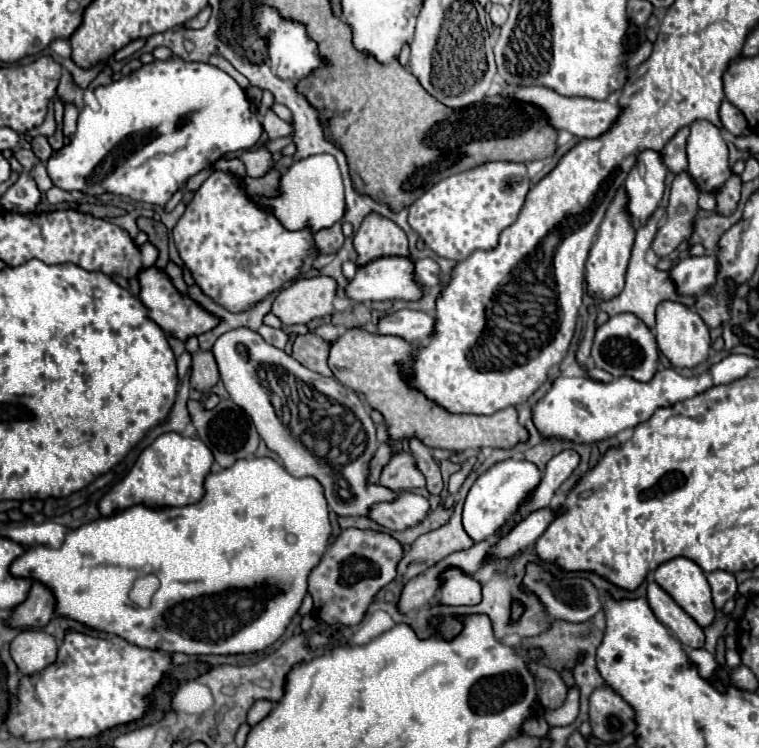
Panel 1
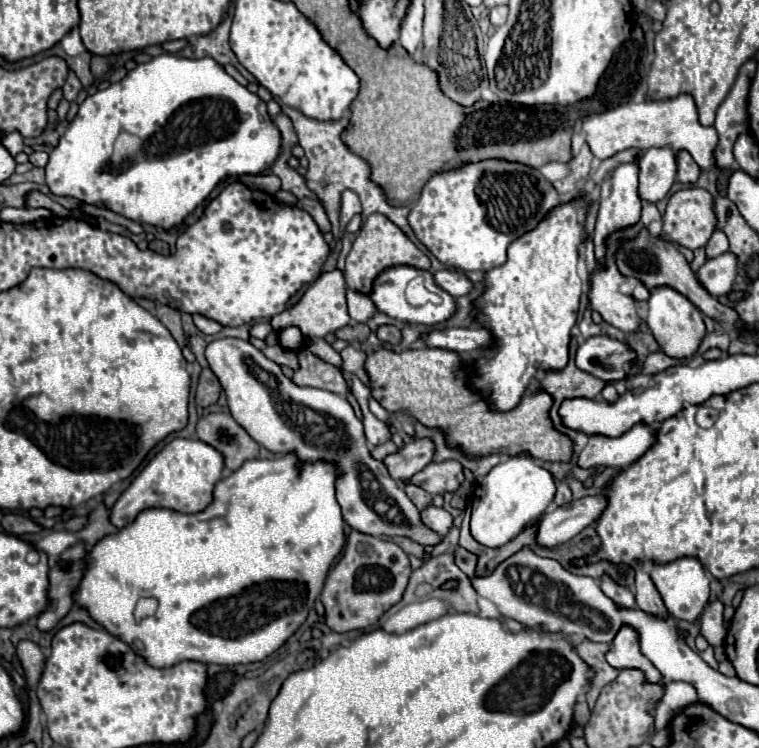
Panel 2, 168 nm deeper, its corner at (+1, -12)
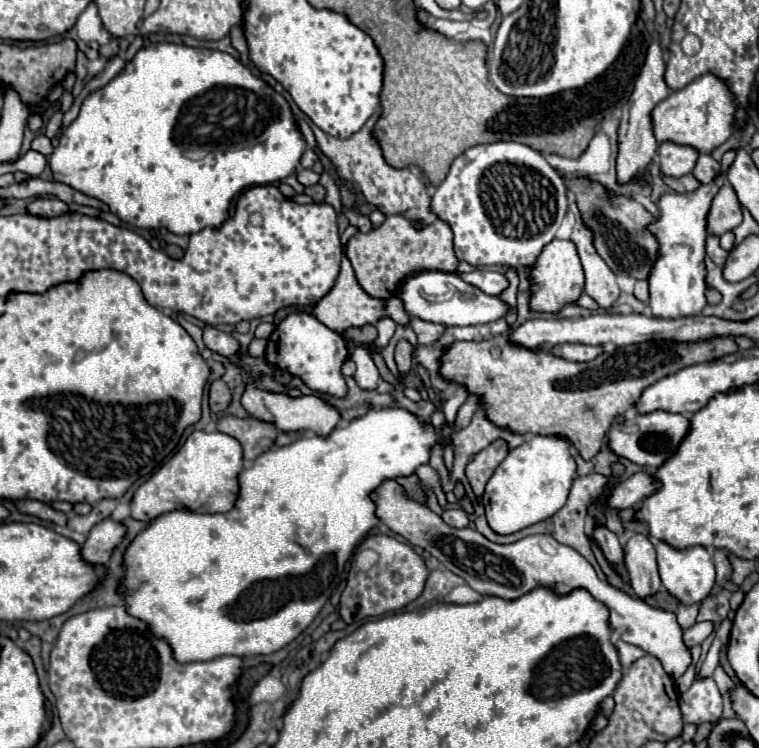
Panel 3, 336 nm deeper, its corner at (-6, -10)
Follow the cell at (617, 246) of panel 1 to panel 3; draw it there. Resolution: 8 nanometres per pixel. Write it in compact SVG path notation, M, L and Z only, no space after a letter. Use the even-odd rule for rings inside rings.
M653 33L653 41L649 45L645 63L641 67L641 73L635 81L633 93L629 95L625 107L623 107L623 119L619 125L619 155L617 155L617 177L621 183L627 183L635 179L637 175L645 173L645 167L653 159L657 151L657 141L653 135L653 121L651 121L651 111L655 109L657 103L669 97L669 87L663 79L665 75L665 61L663 61L663 51L659 45L659 35Z

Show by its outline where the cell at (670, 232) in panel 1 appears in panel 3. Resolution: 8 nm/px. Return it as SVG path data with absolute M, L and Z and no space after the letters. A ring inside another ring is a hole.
M725 181L723 187L719 189L713 205L711 205L707 229L715 235L723 235L725 231L735 229L743 221L743 211L741 209L743 207L741 207L733 187Z

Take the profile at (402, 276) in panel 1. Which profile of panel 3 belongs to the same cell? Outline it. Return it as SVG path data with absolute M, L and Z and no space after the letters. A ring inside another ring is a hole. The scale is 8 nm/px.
M415 273L415 277L407 277L407 281L403 281L399 297L403 297L407 313L413 317L421 317L425 321L441 323L447 327L491 323L503 319L509 313L509 305L503 299L483 293L475 285L465 283L455 273Z

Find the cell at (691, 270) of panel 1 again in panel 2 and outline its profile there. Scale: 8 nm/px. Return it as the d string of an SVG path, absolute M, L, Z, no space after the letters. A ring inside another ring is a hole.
M724 253L720 257L708 259L698 269L698 281L700 285L714 297L722 297L732 289L734 277L738 273L738 259L732 253Z

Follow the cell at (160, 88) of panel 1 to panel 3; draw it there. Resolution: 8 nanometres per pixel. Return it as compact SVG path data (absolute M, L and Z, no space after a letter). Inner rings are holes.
M151 43L147 47L141 47L137 55L131 61L127 61L125 69L115 79L111 79L105 87L93 91L83 101L79 117L61 133L59 145L49 157L53 179L107 203L111 213L115 213L121 221L133 227L147 227L147 229L167 227L175 235L191 235L203 229L219 229L229 219L229 207L239 193L255 185L281 183L285 177L295 173L299 159L307 147L287 99L281 93L277 93L271 85L267 85L265 89L265 85L267 83L261 77L255 77L245 65L241 65L239 59L231 57L229 53L213 49L195 49L175 43Z

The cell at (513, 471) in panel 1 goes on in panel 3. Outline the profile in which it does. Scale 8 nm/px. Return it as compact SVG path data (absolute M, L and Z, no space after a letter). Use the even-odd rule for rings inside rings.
M529 435L523 445L511 449L495 469L481 497L489 527L501 535L509 535L555 515L565 505L577 471L571 449L573 443L559 435Z

